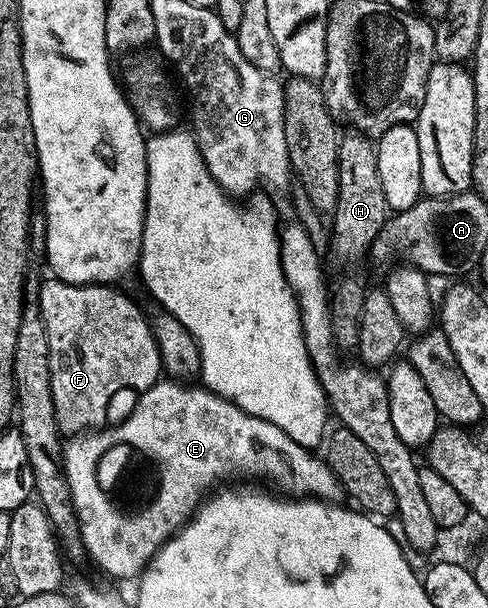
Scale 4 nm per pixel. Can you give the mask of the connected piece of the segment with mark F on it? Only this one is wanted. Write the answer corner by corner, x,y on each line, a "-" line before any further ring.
51,277
50,282
42,282
38,288
38,306
42,309
42,319
48,336
50,353
50,387
52,404
56,412
59,431
93,432
107,425
106,413
110,401
121,390
141,392
155,386
163,377
164,367
154,338
151,319
129,298
121,294
121,289
110,284
77,286

